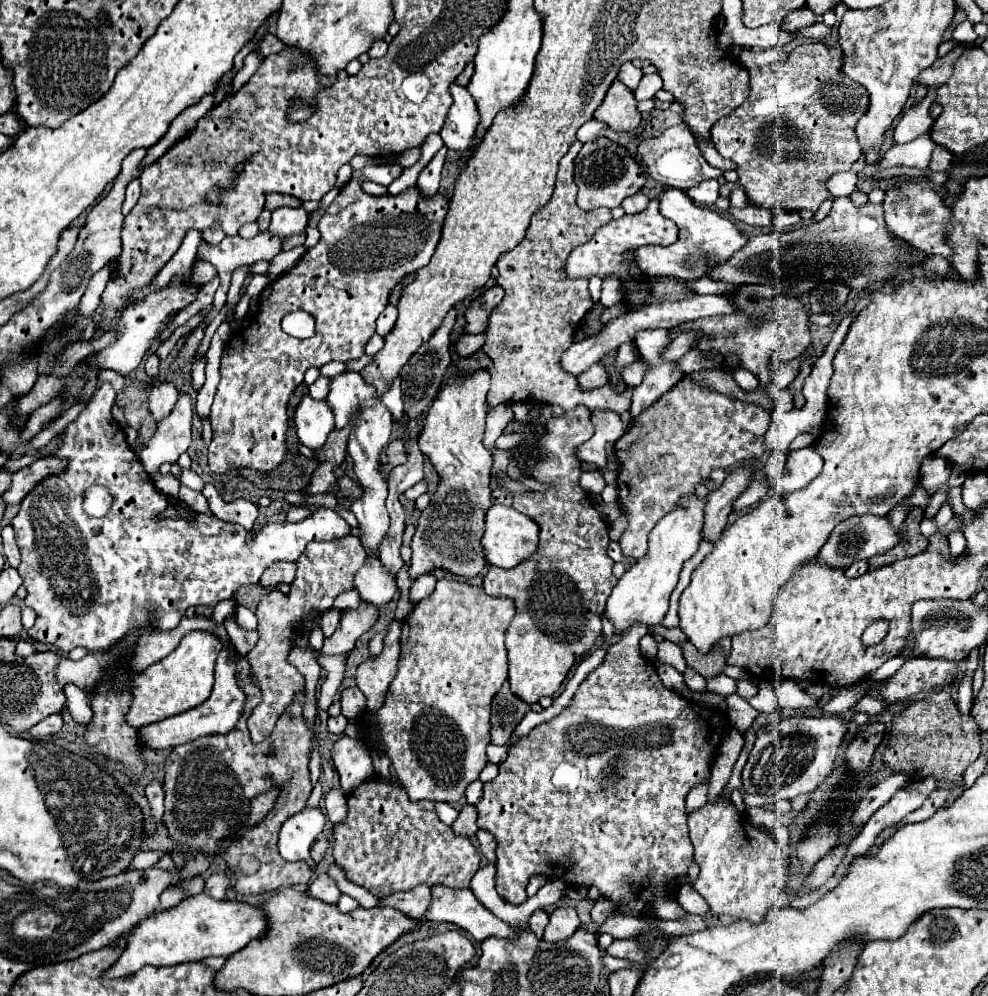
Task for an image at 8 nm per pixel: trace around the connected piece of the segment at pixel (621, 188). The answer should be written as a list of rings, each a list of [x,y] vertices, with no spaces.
[[[598,137],[592,143],[586,143],[576,157],[574,167],[574,183],[578,185],[576,203],[584,211],[594,211],[598,207],[614,209],[626,197],[638,193],[644,185],[644,171],[642,167],[626,153],[624,147],[612,143],[606,137]]]

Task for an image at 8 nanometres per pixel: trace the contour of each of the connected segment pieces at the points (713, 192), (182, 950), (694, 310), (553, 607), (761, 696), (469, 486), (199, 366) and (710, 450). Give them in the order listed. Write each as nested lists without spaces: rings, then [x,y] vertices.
[[[710,179],[706,183],[700,183],[692,189],[688,189],[688,197],[698,203],[698,205],[706,205],[706,207],[714,207],[716,199],[718,199],[718,181]]]
[[[206,893],[186,897],[176,907],[162,913],[154,913],[142,919],[132,931],[126,933],[126,947],[122,955],[110,965],[102,977],[116,979],[134,975],[144,965],[180,965],[190,961],[202,961],[204,957],[230,957],[234,951],[246,947],[250,939],[264,935],[266,917],[264,913],[248,903],[238,901],[216,901]]]
[[[690,295],[690,297],[684,297],[680,301],[658,301],[658,303],[650,303],[650,305],[644,305],[640,309],[634,309],[634,311],[626,311],[620,317],[612,319],[610,323],[606,323],[600,333],[584,339],[580,343],[572,343],[570,349],[566,349],[564,355],[562,355],[562,369],[572,373],[572,375],[580,375],[582,371],[586,371],[586,367],[598,363],[608,353],[618,351],[618,347],[622,343],[632,341],[640,331],[646,331],[646,329],[670,329],[670,327],[674,327],[674,325],[678,325],[682,321],[694,321],[694,319],[720,315],[720,313],[730,313],[730,311],[732,311],[730,301],[726,297],[722,297],[722,295]]]
[[[580,405],[574,407],[572,411],[566,411],[562,417],[552,417],[546,423],[546,431],[538,437],[532,451],[528,453],[528,457],[534,461],[534,465],[528,467],[528,471],[538,483],[548,485],[552,491],[526,491],[512,495],[512,507],[540,525],[538,549],[514,569],[488,567],[488,573],[484,577],[484,591],[488,595],[504,595],[516,599],[518,613],[514,615],[506,631],[506,647],[510,661],[508,681],[512,691],[520,699],[526,699],[526,703],[536,703],[544,695],[552,697],[560,689],[570,667],[594,647],[596,639],[602,635],[600,615],[604,611],[606,599],[610,597],[614,583],[618,581],[612,575],[614,561],[606,553],[610,543],[608,523],[594,509],[590,495],[578,483],[582,471],[580,471],[580,461],[574,457],[574,449],[584,441],[588,441],[592,435],[594,427],[590,423],[590,411]]]
[[[760,681],[758,683],[758,695],[748,699],[748,703],[756,709],[756,711],[762,711],[762,713],[774,713],[778,709],[778,697],[776,697],[776,689],[774,685],[766,683],[766,681]]]
[[[486,369],[472,373],[452,373],[448,383],[432,401],[418,439],[420,451],[432,461],[440,475],[440,487],[430,505],[420,513],[416,535],[412,537],[412,559],[408,567],[410,577],[420,577],[436,567],[448,569],[456,575],[476,577],[486,567],[480,539],[484,527],[484,513],[490,501],[490,473],[492,455],[482,445],[486,419],[486,393],[490,389],[490,375]]]
[[[206,355],[198,357],[198,359],[192,359],[190,363],[190,369],[192,369],[192,387],[198,391],[204,383],[204,369],[206,369]]]
[[[682,379],[658,403],[648,407],[630,429],[616,441],[614,449],[622,471],[618,475],[620,505],[628,511],[628,527],[620,537],[626,557],[640,559],[646,553],[648,533],[654,523],[678,503],[680,495],[710,475],[714,467],[728,469],[740,459],[760,457],[770,413],[756,403],[736,401],[706,387]]]

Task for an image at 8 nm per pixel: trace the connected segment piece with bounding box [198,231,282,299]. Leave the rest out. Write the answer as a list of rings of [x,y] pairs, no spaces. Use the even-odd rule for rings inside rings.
[[[266,231],[266,235],[258,233],[254,239],[242,239],[242,237],[224,237],[224,241],[220,245],[210,245],[206,241],[202,241],[198,245],[198,259],[200,261],[208,261],[216,267],[220,281],[224,283],[224,299],[230,287],[230,277],[232,271],[240,265],[252,265],[256,261],[270,261],[274,255],[280,253],[280,245],[282,241],[276,235],[270,235],[270,231]]]

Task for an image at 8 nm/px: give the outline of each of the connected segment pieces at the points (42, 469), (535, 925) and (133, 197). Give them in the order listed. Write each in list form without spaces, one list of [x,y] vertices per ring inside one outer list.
[[[38,459],[34,463],[30,463],[24,469],[18,469],[12,475],[12,485],[6,489],[6,493],[2,495],[6,505],[12,503],[20,503],[24,499],[24,495],[28,495],[28,491],[42,481],[46,475],[50,475],[50,471],[62,471],[60,467],[62,463],[58,463],[58,459]]]
[[[536,911],[532,917],[530,917],[530,929],[536,933],[536,937],[542,937],[546,925],[548,925],[548,915],[544,911]]]
[[[132,179],[128,183],[128,187],[126,187],[126,201],[124,201],[124,207],[122,207],[124,215],[130,213],[130,209],[136,205],[138,197],[140,197],[140,181],[138,179]]]

